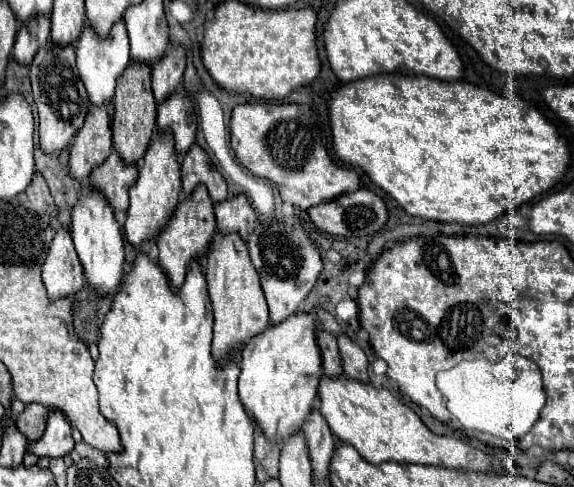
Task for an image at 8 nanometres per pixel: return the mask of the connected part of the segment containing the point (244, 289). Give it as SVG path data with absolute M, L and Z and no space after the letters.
M215 230L211 246L205 258L205 276L209 284L209 298L215 314L213 328L213 356L219 360L229 358L229 352L235 350L235 360L241 358L241 350L247 340L269 326L269 308L259 284L257 270L249 258L247 244L237 232L223 234Z

